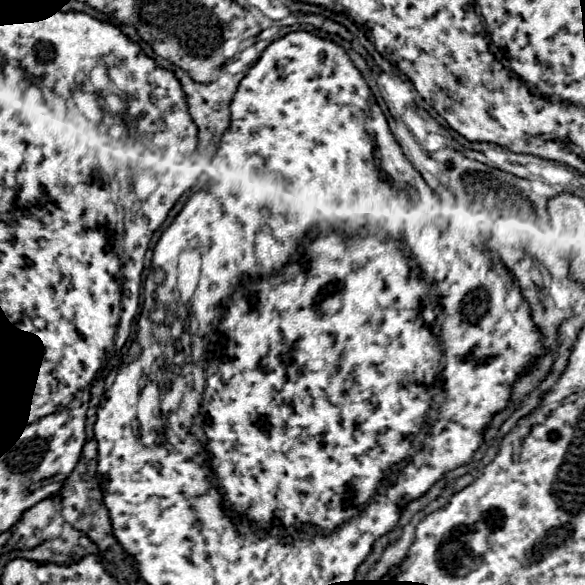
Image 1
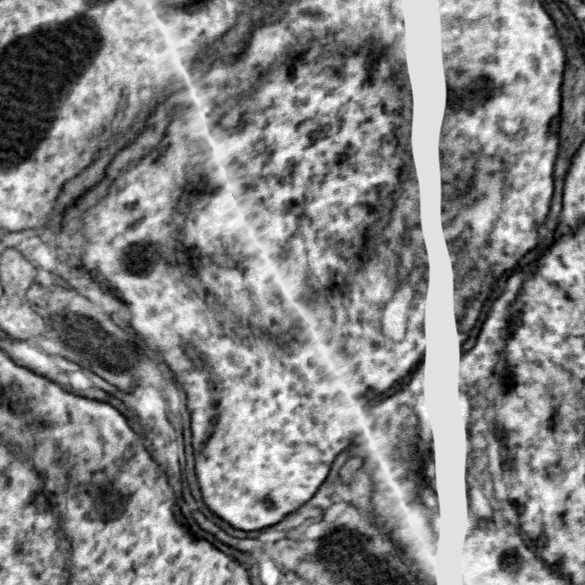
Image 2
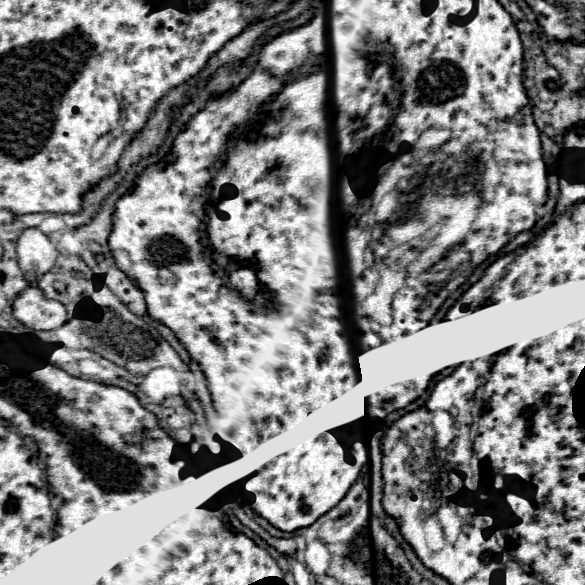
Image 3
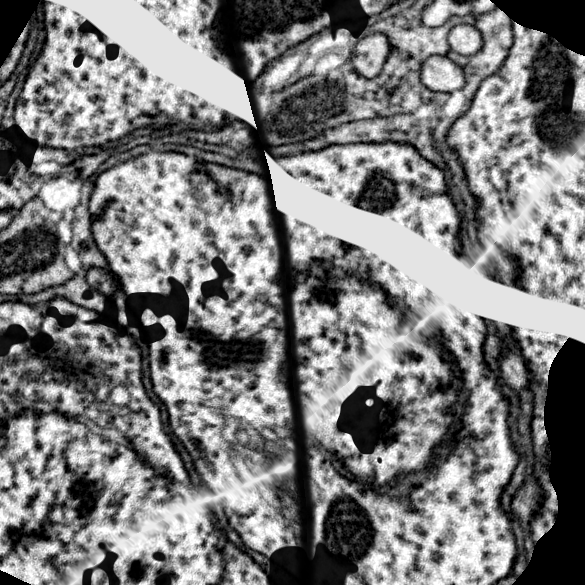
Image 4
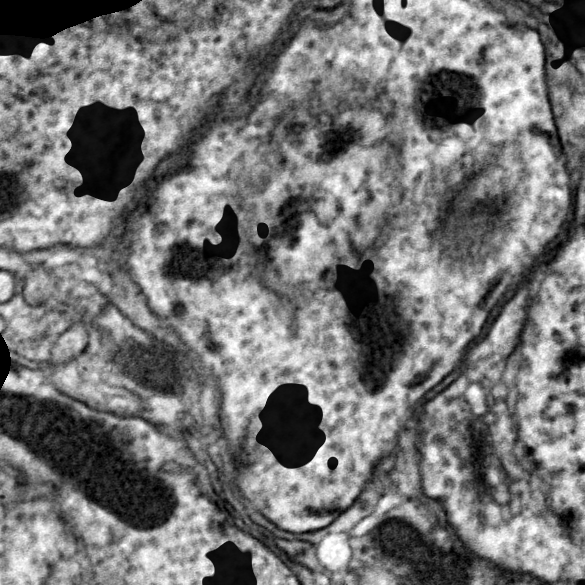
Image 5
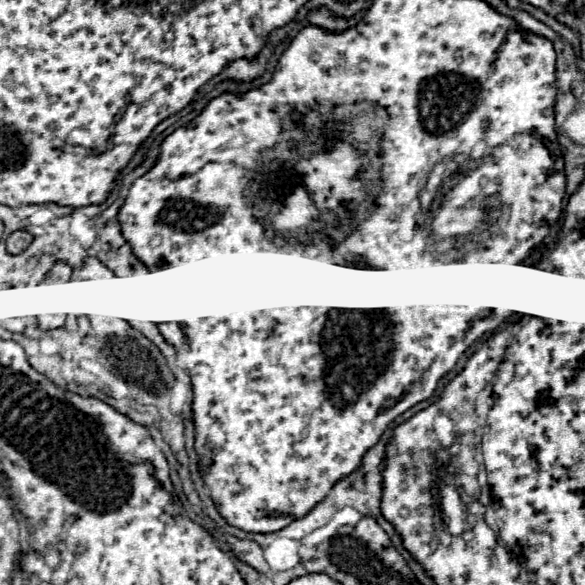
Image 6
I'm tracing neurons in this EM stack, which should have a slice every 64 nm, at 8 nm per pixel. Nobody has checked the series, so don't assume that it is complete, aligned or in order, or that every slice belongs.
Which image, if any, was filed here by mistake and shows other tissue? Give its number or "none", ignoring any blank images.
none

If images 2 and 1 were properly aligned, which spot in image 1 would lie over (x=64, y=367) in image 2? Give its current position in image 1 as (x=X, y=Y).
(x=513, y=166)

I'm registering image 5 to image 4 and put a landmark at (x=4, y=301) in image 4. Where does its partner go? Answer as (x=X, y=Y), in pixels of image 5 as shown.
(x=454, y=537)

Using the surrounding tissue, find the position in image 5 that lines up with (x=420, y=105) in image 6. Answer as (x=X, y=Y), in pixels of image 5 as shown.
(x=415, y=105)

